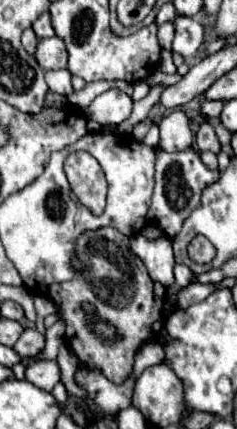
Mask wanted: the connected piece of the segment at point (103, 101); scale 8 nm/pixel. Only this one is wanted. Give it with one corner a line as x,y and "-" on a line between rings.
113,87
105,93
101,93
89,107
87,107
87,117
97,121
99,125
119,125
125,119
129,119
133,109
133,101
127,93
121,89

